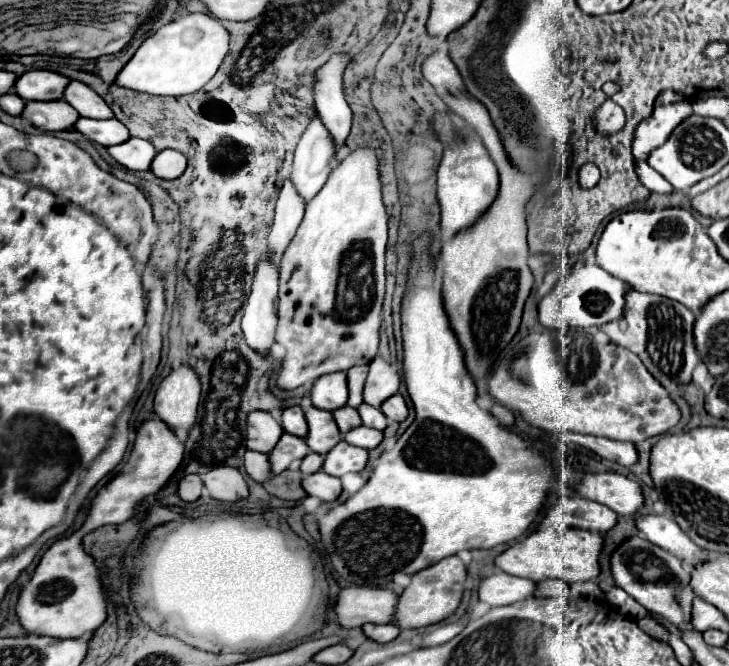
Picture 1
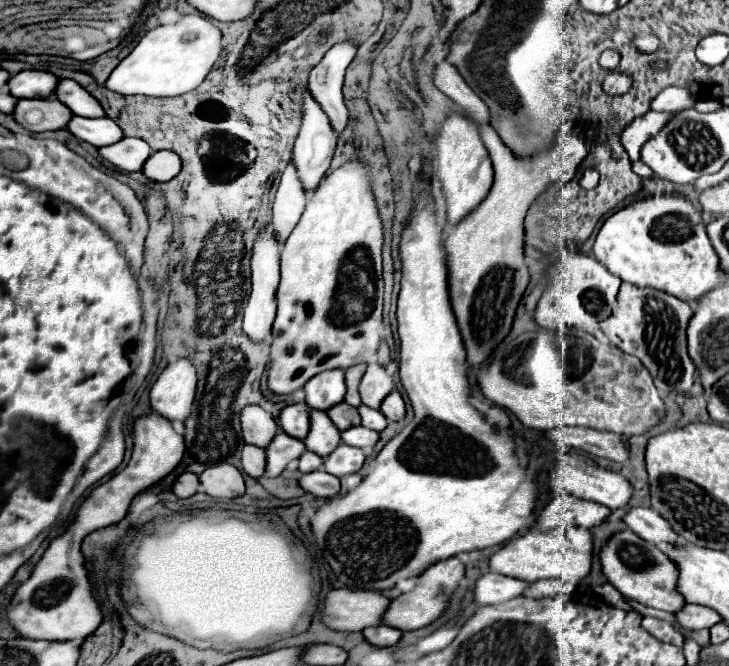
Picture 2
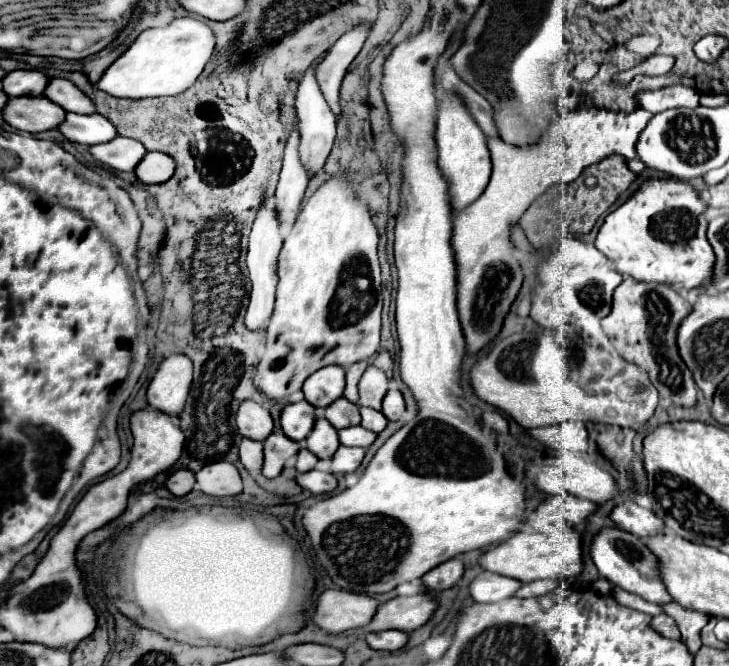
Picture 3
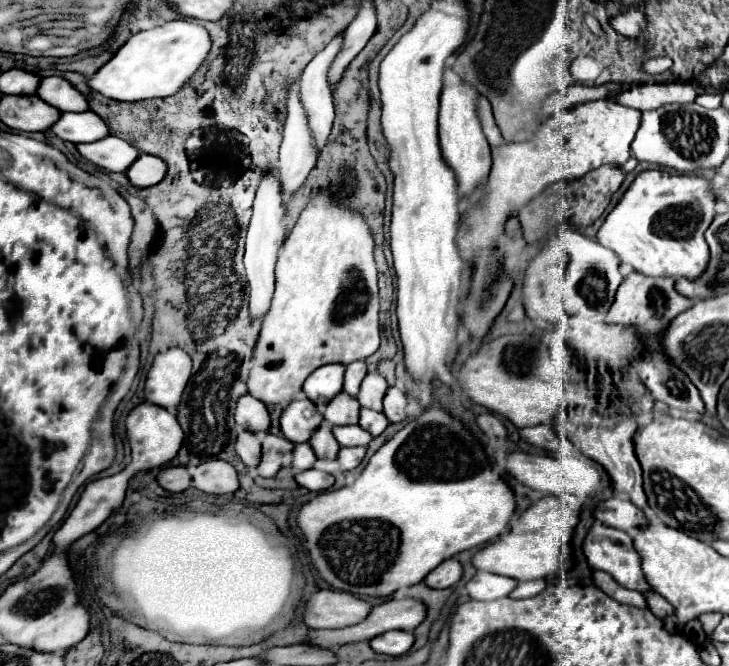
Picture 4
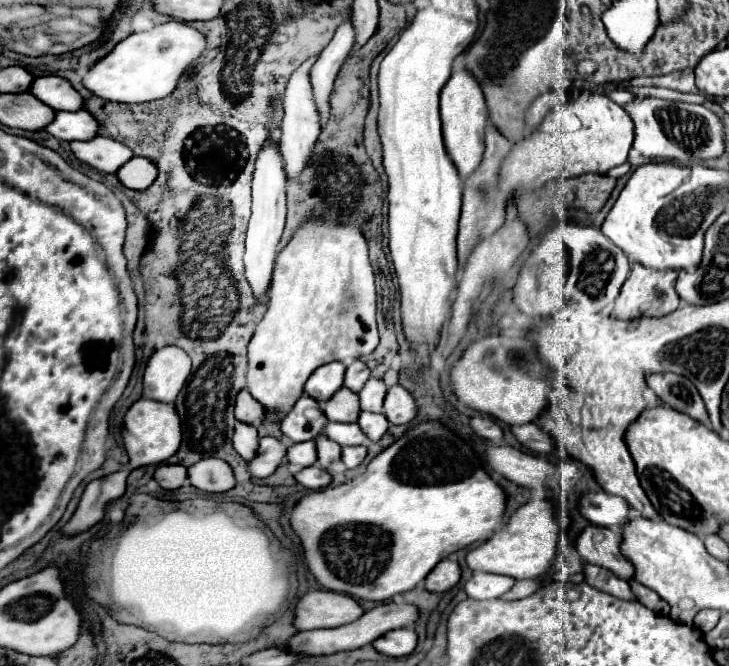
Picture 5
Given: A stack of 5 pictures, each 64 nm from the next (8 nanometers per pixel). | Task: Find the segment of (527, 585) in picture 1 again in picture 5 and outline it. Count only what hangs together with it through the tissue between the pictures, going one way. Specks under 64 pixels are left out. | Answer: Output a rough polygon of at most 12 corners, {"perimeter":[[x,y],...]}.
{"perimeter":[[474,572],[464,590],[474,600],[500,598],[516,580]]}

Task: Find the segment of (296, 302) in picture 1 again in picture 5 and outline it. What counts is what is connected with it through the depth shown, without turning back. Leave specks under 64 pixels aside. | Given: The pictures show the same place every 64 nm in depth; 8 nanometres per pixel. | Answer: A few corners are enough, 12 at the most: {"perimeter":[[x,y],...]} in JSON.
{"perimeter":[[308,218],[276,258],[248,392],[290,412],[320,364],[376,346],[354,224]]}

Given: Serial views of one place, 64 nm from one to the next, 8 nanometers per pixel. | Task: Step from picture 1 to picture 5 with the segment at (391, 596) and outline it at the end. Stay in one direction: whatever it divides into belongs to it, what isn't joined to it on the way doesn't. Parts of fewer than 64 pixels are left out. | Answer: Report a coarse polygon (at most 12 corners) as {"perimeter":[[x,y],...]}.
{"perimeter":[[312,590],[296,602],[296,630],[338,628],[364,610],[352,596]]}

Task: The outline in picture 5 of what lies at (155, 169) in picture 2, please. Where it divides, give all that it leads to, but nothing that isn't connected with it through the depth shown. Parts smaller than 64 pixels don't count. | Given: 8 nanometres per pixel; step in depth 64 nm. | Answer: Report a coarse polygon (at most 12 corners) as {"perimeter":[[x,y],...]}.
{"perimeter":[[132,158],[116,172],[130,190],[146,190],[158,176],[148,158]]}

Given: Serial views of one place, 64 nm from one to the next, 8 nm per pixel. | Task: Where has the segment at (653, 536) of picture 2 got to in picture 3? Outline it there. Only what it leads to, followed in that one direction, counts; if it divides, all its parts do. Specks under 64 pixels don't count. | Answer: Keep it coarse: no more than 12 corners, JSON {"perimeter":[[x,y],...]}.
{"perimeter":[[620,502],[608,516],[634,536],[664,530],[652,510]]}

